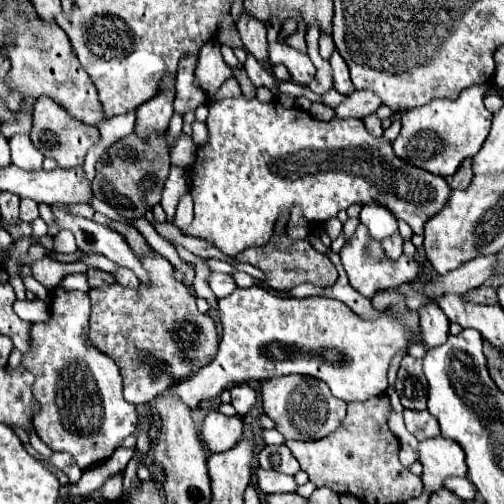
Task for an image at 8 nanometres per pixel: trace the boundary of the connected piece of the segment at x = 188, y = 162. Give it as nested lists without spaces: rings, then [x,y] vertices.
[[[181,132],[170,153],[171,164],[185,169],[190,168],[196,158],[196,148],[192,138]]]

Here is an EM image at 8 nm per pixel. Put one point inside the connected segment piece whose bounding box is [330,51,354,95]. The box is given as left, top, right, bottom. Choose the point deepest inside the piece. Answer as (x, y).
(342, 84)

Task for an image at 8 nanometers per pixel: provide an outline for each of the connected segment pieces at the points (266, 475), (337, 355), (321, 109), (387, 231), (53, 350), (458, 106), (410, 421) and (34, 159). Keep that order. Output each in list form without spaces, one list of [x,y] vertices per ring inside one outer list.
[[[258,469],[258,487],[264,493],[294,493],[298,489],[298,483],[294,477],[276,473],[276,471],[264,471]]]
[[[250,287],[250,289],[236,289],[232,295],[218,301],[220,311],[220,323],[222,323],[222,339],[216,353],[216,359],[204,367],[204,371],[198,371],[192,375],[192,379],[178,383],[172,389],[172,395],[182,401],[188,409],[196,409],[200,403],[216,399],[224,389],[230,389],[234,385],[246,383],[246,381],[266,381],[270,377],[300,373],[300,375],[312,375],[328,383],[334,397],[344,401],[366,401],[370,397],[378,397],[386,391],[388,381],[386,373],[390,367],[390,361],[396,353],[402,349],[408,349],[412,343],[422,343],[416,339],[416,333],[404,325],[400,319],[402,313],[408,311],[404,303],[392,305],[390,309],[382,311],[378,319],[362,319],[356,315],[348,305],[336,299],[326,297],[306,297],[306,299],[292,299],[292,297],[278,297],[262,287]]]
[[[312,103],[310,115],[314,119],[318,119],[318,121],[330,121],[330,119],[334,119],[334,109],[324,105],[324,103]]]
[[[364,205],[360,221],[368,227],[370,237],[376,241],[384,241],[398,231],[398,221],[394,219],[394,215],[380,205]]]
[[[52,291],[52,307],[50,321],[34,323],[30,329],[30,349],[22,355],[22,367],[34,375],[32,395],[36,401],[34,429],[40,439],[54,451],[64,451],[74,457],[78,467],[86,471],[88,467],[100,465],[110,459],[112,453],[122,445],[122,441],[136,431],[138,411],[132,403],[122,397],[122,375],[108,355],[96,351],[92,343],[88,343],[88,319],[90,319],[90,299],[88,293],[82,291]]]
[[[490,84],[474,85],[474,87],[464,89],[460,93],[460,97],[454,101],[432,99],[430,103],[426,103],[422,107],[414,107],[414,109],[402,113],[402,131],[400,131],[398,139],[392,143],[396,155],[400,155],[402,159],[408,159],[408,163],[412,163],[420,169],[426,169],[434,175],[442,175],[442,177],[454,175],[466,157],[474,157],[480,151],[482,143],[486,141],[486,137],[490,133],[492,113],[484,107],[484,101],[482,101],[490,86]]]
[[[404,409],[404,421],[406,421],[406,429],[416,439],[428,439],[428,437],[438,437],[440,435],[440,427],[428,411]]]
[[[12,135],[10,137],[10,149],[12,149],[12,163],[20,169],[32,171],[42,169],[44,155],[32,145],[28,135]]]

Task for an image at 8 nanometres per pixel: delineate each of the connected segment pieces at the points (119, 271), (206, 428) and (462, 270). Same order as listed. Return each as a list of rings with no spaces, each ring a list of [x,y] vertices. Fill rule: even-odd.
[[[116,267],[116,271],[114,271],[112,275],[114,275],[114,279],[116,279],[118,283],[122,283],[122,285],[130,285],[130,287],[138,285],[138,277],[136,277],[130,269],[126,269],[126,267]]]
[[[214,409],[206,415],[206,421],[202,425],[202,439],[210,453],[220,453],[240,441],[242,427],[242,417],[226,417],[218,409]]]
[[[498,253],[480,255],[476,259],[470,259],[462,263],[458,269],[440,277],[436,283],[430,281],[424,289],[424,295],[434,299],[436,295],[442,295],[442,293],[468,293],[496,275],[498,261],[500,261]]]

